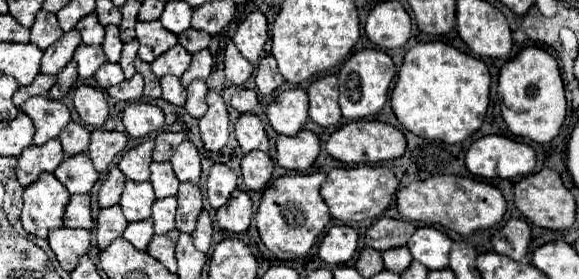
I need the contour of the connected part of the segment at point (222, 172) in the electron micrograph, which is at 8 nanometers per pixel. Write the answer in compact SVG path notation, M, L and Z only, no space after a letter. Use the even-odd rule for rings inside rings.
M214 164L208 174L208 202L212 208L220 208L228 202L230 194L236 188L236 174L226 164Z

